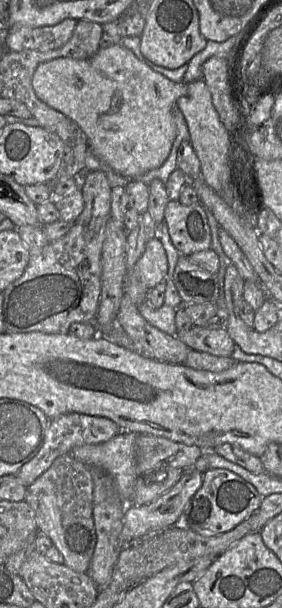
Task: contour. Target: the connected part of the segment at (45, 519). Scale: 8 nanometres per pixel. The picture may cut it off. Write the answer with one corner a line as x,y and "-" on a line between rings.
69,453
56,458
43,474
27,486
24,499
34,511
38,532
49,537
64,557
64,564
79,573
87,573
97,542
93,493
90,468

